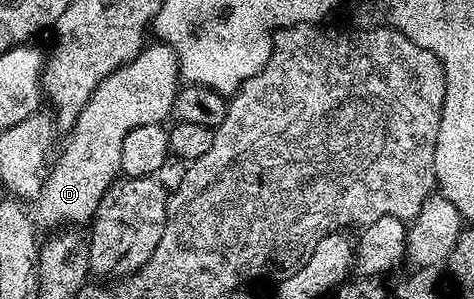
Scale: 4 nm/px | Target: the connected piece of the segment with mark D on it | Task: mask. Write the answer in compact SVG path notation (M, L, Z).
M155 41L155 44L144 46L133 61L129 61L124 67L118 67L91 94L91 99L85 109L75 120L73 134L75 140L63 151L63 156L50 168L46 182L37 200L39 206L38 222L40 223L65 223L61 225L86 224L94 216L99 202L107 195L107 190L115 182L121 171L121 145L125 137L133 129L141 125L153 125L163 123L166 115L172 114L175 105L175 95L181 86L181 72L179 70L179 58L175 56L175 51L168 43Z

